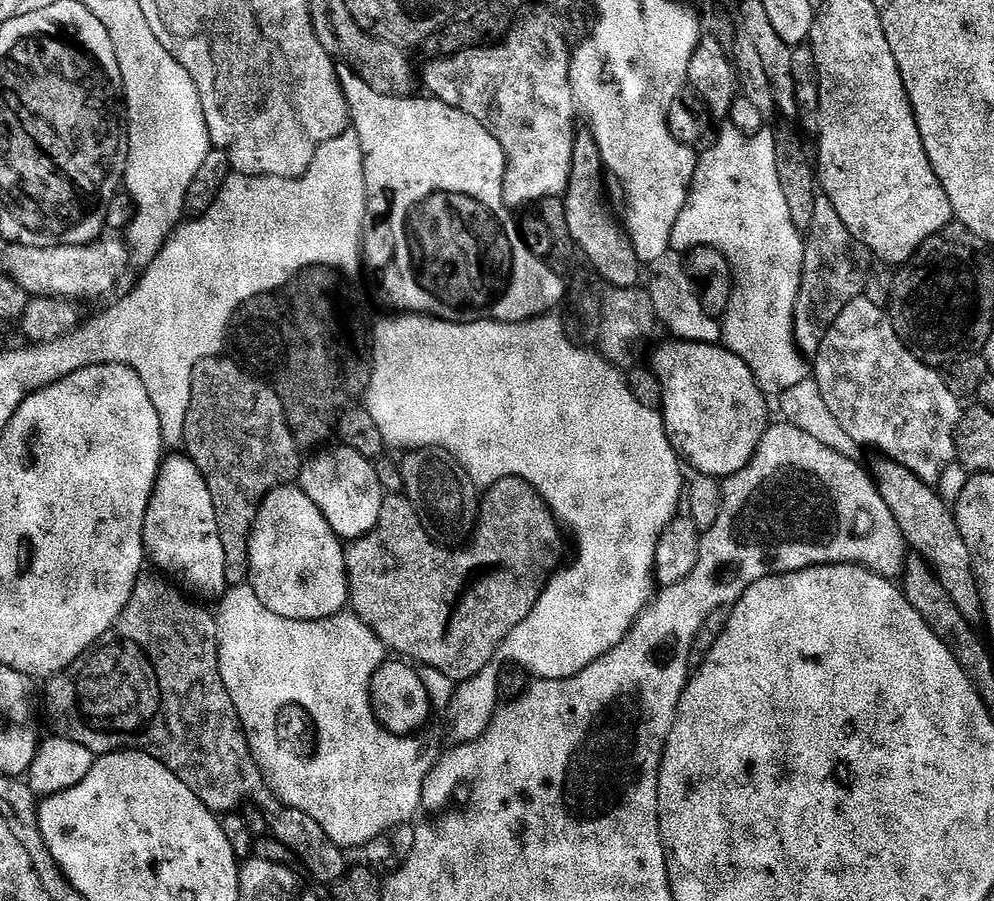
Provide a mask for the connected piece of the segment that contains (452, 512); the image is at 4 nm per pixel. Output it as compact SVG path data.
M405 452L399 465L404 479L404 492L408 501L416 507L420 523L424 525L428 535L448 546L463 545L476 528L482 499L470 474L466 474L464 468L456 468L456 464L452 464L452 460L444 456L444 452Z

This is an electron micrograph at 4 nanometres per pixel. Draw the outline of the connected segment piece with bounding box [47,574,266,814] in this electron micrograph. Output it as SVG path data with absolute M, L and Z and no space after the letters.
M147 574L141 575L136 581L134 590L130 594L130 602L122 610L120 617L114 622L110 630L100 637L88 651L83 652L79 658L63 672L57 672L55 676L47 681L48 684L48 716L52 719L52 724L56 727L57 737L69 740L71 744L86 746L97 757L108 756L112 752L144 752L148 756L154 757L158 762L162 762L170 771L177 776L200 801L214 813L232 814L243 800L252 800L255 796L260 796L266 792L266 781L260 772L260 767L256 765L256 760L252 757L252 751L248 748L248 740L244 736L244 728L240 724L238 714L232 705L230 694L222 682L222 674L218 666L216 657L216 616L208 613L206 609L199 608L183 591L171 588L164 580L155 580Z

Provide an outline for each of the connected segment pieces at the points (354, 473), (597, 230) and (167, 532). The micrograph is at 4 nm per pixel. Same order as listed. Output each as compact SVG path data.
M343 446L330 447L330 455L320 456L320 460L309 459L300 469L298 485L324 515L326 522L330 522L334 534L344 542L358 540L372 531L386 495L378 482L375 463L353 448Z
M581 131L576 137L568 191L562 199L566 206L568 236L584 251L585 258L592 263L593 270L605 280L605 285L608 288L637 287L641 283L642 265L634 254L634 246L627 231L612 213L614 208L606 195L606 169L591 131Z
M187 455L163 457L144 519L143 538L147 561L180 578L185 593L220 598L228 591L226 554L218 534L214 502L198 466Z

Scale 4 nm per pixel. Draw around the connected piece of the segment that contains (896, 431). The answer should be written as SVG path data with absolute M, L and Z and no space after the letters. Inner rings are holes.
M861 298L850 302L830 326L814 357L814 379L827 409L846 434L865 449L877 448L881 457L901 464L920 480L936 482L948 463L956 460L956 428L962 415L961 397L948 388L947 379L931 364L924 364L898 338L889 313Z

